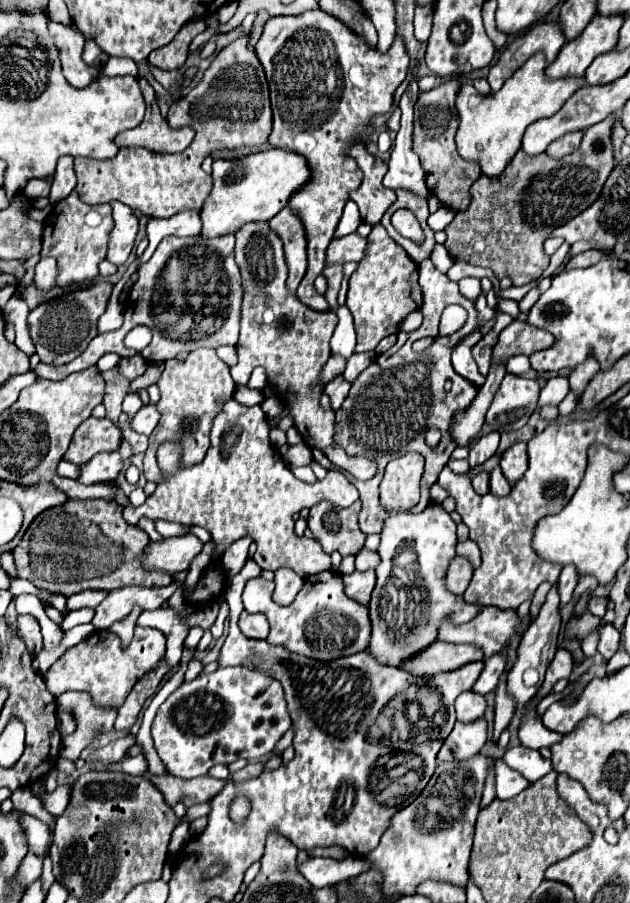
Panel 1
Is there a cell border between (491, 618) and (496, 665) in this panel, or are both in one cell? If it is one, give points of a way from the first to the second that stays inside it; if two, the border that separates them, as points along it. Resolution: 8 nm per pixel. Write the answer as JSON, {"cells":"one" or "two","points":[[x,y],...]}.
{"cells":"two","points":[[483,659],[491,658],[494,654],[497,654],[500,650],[502,650],[503,647],[506,647],[508,653],[508,661],[505,671],[506,674]]}

